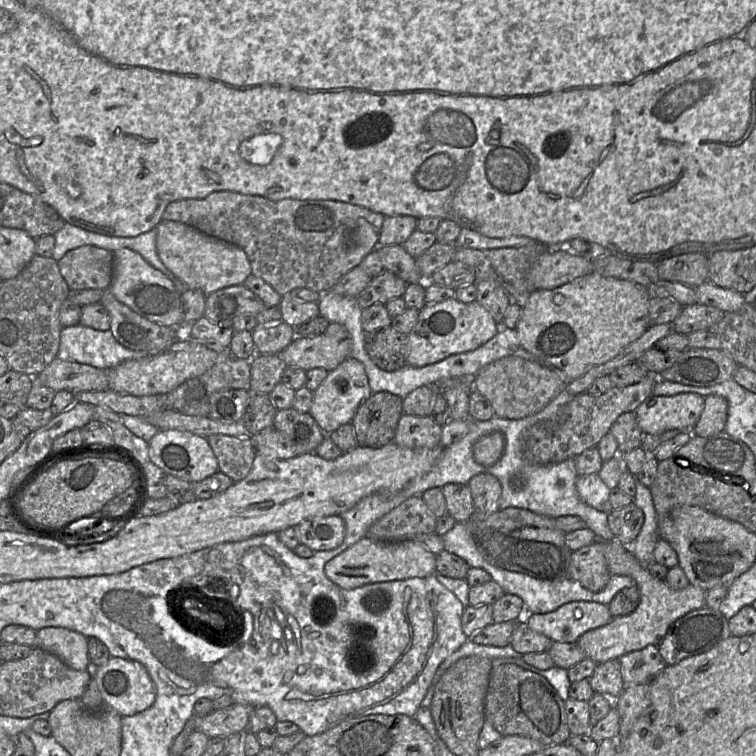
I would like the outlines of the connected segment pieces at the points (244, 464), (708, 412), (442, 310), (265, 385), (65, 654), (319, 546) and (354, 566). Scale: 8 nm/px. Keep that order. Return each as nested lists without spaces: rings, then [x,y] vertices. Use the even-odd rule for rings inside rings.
[[[212,434],[207,440],[218,460],[219,471],[234,482],[249,474],[256,454],[252,438]]]
[[[718,395],[704,397],[703,411],[691,430],[693,436],[708,437],[724,431],[728,417],[728,402]]]
[[[455,297],[419,310],[418,319],[408,334],[406,364],[423,367],[439,362],[453,354],[475,350],[493,338],[500,325],[478,301],[464,303]]]
[[[260,355],[250,360],[250,389],[252,394],[268,395],[280,382],[287,365],[279,355]]]
[[[47,627],[36,631],[37,648],[59,657],[69,668],[87,669],[89,664],[88,638],[81,633],[60,627]]]
[[[337,515],[307,519],[294,528],[300,544],[314,552],[335,549],[345,537],[344,521]]]
[[[363,537],[329,560],[324,572],[327,578],[337,586],[344,589],[355,589],[367,584],[436,575],[436,555],[411,540],[382,542]]]

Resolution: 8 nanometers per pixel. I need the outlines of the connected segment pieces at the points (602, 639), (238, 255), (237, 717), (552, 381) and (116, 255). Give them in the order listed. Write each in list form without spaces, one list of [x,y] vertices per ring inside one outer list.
[[[617,540],[605,542],[605,557],[612,575],[626,575],[633,579],[640,592],[640,602],[632,613],[612,618],[608,624],[589,630],[579,637],[577,645],[585,652],[587,658],[597,664],[618,660],[624,654],[641,650],[648,645],[658,645],[678,618],[706,605],[704,589],[692,584],[684,589],[669,587],[665,580],[652,576],[627,546]]]
[[[162,220],[157,226],[156,250],[163,265],[189,289],[199,289],[205,295],[217,290],[243,285],[252,274],[245,251],[237,245],[208,236],[196,228]]]
[[[234,703],[229,708],[197,717],[196,730],[203,732],[209,739],[217,737],[227,739],[231,735],[247,731],[253,709],[254,707],[250,705]]]
[[[507,356],[488,364],[474,377],[474,389],[491,404],[495,417],[520,419],[543,409],[565,388],[565,383],[551,369],[539,362]]]
[[[128,248],[113,252],[113,277],[108,289],[117,300],[149,321],[166,327],[184,327],[179,292],[164,274],[150,265],[139,253]]]

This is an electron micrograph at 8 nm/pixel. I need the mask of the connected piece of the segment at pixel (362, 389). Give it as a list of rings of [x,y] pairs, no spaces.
[[[349,356],[335,369],[328,371],[326,378],[313,392],[309,414],[324,434],[329,434],[342,425],[351,423],[360,404],[372,394],[363,364]]]

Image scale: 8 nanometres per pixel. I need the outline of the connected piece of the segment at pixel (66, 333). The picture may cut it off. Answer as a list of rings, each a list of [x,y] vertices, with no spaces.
[[[77,324],[63,327],[57,357],[99,369],[111,369],[125,361],[151,356],[143,351],[130,350],[116,341],[112,332],[99,331]]]

